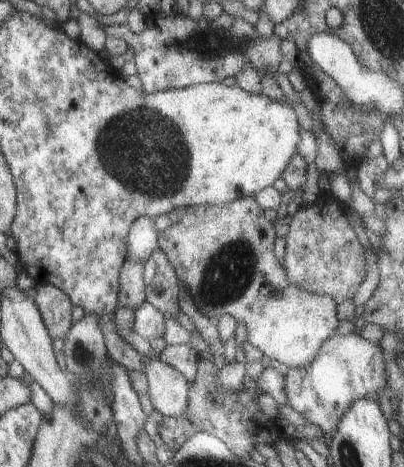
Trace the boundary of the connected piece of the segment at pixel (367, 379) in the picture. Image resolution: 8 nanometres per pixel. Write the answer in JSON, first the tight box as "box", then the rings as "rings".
{"box":[282,332,386,438],"rings":[[[351,332],[345,335],[332,333],[332,341],[320,349],[320,357],[316,357],[316,361],[282,369],[288,404],[304,417],[306,424],[318,427],[326,438],[335,431],[339,419],[356,399],[364,397],[377,401],[378,391],[386,385],[383,360],[378,344]]]}

